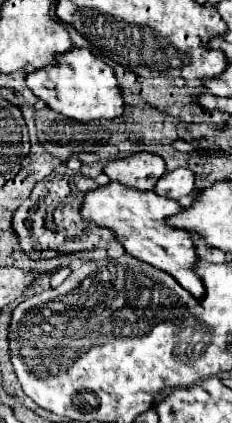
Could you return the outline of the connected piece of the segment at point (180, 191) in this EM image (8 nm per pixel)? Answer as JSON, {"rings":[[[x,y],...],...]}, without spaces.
{"rings":[[[175,169],[175,171],[165,173],[157,181],[153,191],[163,195],[163,197],[179,201],[181,197],[185,197],[185,195],[189,195],[193,191],[193,187],[195,187],[193,183],[195,183],[195,175],[189,169]]]}

